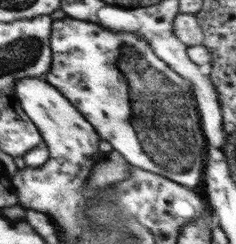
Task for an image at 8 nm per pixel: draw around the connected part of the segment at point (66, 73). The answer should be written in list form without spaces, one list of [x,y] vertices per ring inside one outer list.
[[[66,16],[65,18],[56,20],[52,26],[51,47],[53,51],[52,70],[49,71],[47,75],[44,75],[43,79],[53,84],[55,89],[64,96],[64,98],[78,111],[83,112],[83,115],[96,127],[96,131],[99,132],[102,140],[108,141],[110,145],[113,145],[113,149],[121,153],[130,165],[151,171],[156,175],[164,175],[164,177],[191,189],[192,187],[196,187],[196,185],[204,179],[207,145],[205,135],[201,128],[200,114],[191,83],[183,77],[180,77],[176,71],[170,69],[165,61],[158,59],[145,39],[142,39],[135,33],[114,33],[113,31],[108,31],[107,28],[102,27],[98,23],[90,23],[89,21]]]

